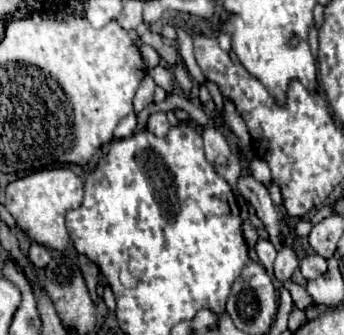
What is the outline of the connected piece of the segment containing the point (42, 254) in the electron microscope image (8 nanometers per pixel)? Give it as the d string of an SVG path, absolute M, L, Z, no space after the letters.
M32 245L28 251L28 259L34 263L36 269L40 269L40 267L46 267L50 263L50 253L44 245Z

